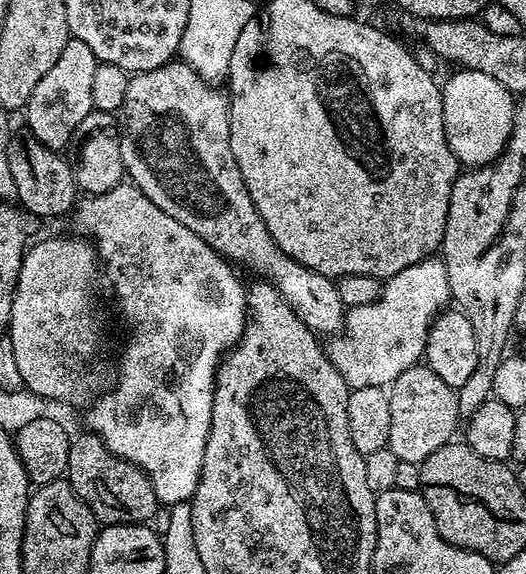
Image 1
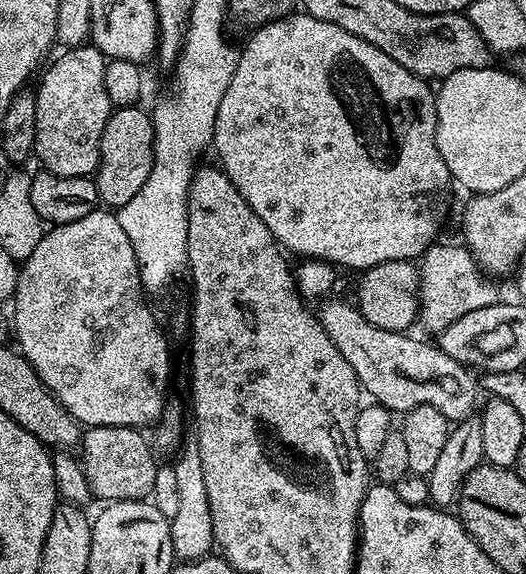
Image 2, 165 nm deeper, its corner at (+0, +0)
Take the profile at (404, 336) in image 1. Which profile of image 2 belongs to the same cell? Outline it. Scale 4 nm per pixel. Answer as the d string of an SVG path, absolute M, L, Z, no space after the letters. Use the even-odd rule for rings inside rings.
M434 243L418 260L420 270L420 314L418 320L421 325L424 323L432 331L432 334L440 333L443 328L450 326L450 322L458 322L458 318L462 314L470 314L470 310L490 306L497 303L498 300L496 288L492 285L495 283L480 271L476 265L476 259L473 258L467 247L457 244Z

